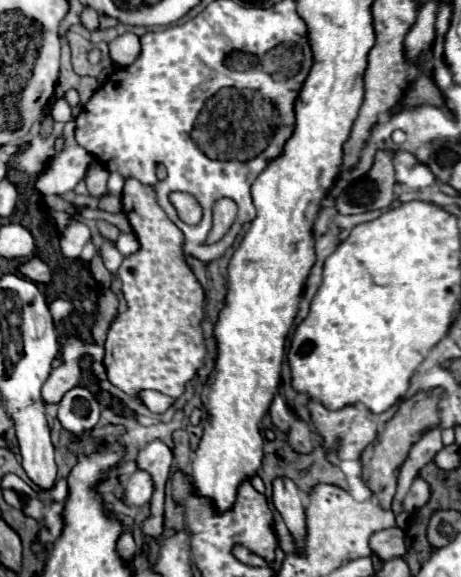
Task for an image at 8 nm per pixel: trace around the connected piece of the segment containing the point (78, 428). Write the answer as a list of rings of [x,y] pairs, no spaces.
[[[76,386],[58,402],[58,420],[68,432],[80,436],[100,420],[100,404],[88,388]]]

